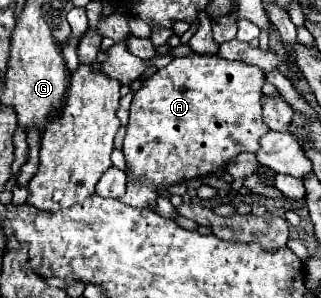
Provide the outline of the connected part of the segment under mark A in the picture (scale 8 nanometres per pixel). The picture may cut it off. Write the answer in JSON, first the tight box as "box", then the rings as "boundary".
{"box":[118,56,270,210],"boundary":[[[184,56],[176,58],[156,74],[146,78],[144,86],[134,94],[130,106],[128,132],[124,138],[124,156],[128,166],[126,194],[118,198],[132,208],[152,210],[160,198],[160,190],[168,190],[180,182],[206,178],[226,168],[242,152],[258,152],[258,140],[270,132],[262,120],[262,100],[266,78],[260,68],[242,64],[240,60],[226,60],[222,56]]]}

